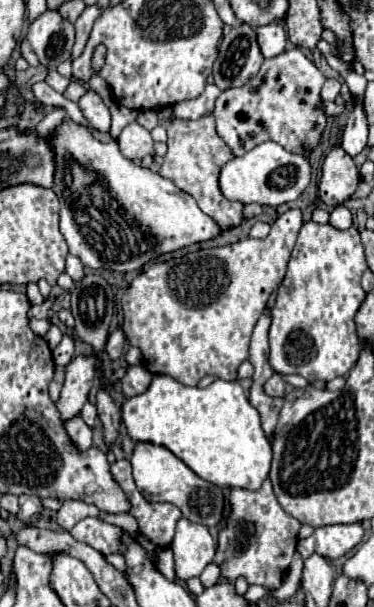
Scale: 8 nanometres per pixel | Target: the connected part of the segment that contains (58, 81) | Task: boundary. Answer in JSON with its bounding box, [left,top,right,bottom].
[45,70,69,92]

